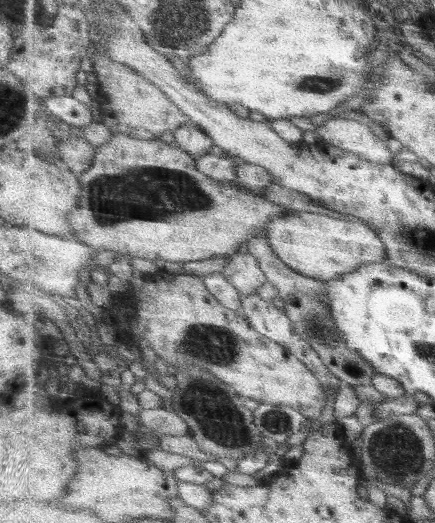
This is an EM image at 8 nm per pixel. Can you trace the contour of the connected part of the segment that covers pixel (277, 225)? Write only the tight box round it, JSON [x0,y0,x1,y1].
[267,210,389,281]

